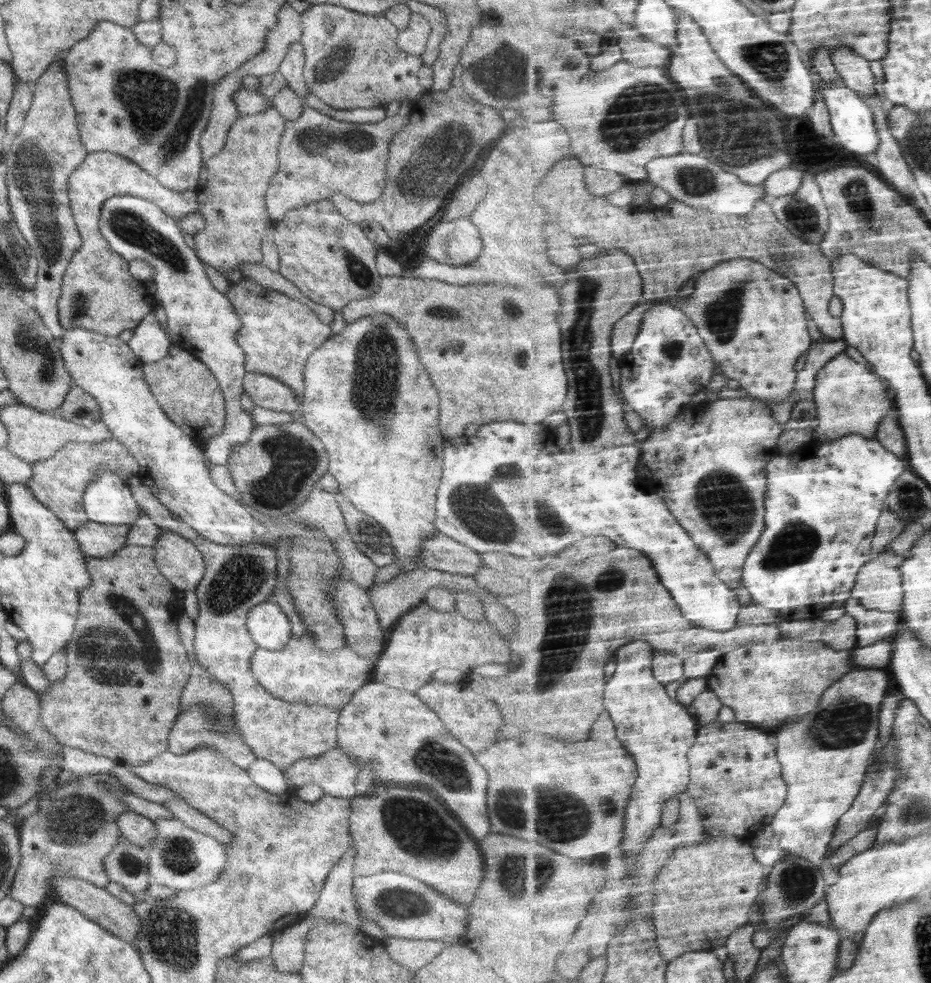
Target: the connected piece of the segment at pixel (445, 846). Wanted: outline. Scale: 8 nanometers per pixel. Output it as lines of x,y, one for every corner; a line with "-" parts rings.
388,786
378,795
353,797
349,804
349,834
357,848
356,876
398,872
428,883
456,898
455,902
472,903
485,876
482,852
458,818
436,798
416,788

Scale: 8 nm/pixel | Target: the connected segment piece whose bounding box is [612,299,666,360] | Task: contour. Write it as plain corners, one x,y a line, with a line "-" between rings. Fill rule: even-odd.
661,299
657,301
644,301
632,313
624,316
616,324
612,338
612,352
614,357
619,360
619,358
631,352
638,334
642,332
644,316
648,314
650,308
654,308
654,306
658,306
661,303
666,303
666,301

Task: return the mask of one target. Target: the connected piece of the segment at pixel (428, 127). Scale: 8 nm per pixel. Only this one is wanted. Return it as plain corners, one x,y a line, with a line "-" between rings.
460,65
454,68
453,79
448,90
438,92
426,90
418,100
413,101
408,124
398,134
395,134
392,140
387,170
385,171
388,177
387,184
384,186
381,198
376,200
376,203
359,204
345,198
346,196
342,196
342,194
334,194
331,199
338,212
354,224
359,224
364,220
378,222
390,238
390,242
385,248
386,252
404,268
414,268
426,258
424,248
428,235
440,221
445,210
440,209
442,202
452,198
450,192
458,190
460,184
479,172
484,162
484,156
480,156
480,154
486,154
490,143
500,139
500,134
506,128
504,120
494,110
494,107
483,105
465,93
461,81
462,71

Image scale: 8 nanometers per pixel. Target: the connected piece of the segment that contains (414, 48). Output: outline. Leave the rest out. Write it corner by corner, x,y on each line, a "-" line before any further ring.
412,13
408,27
399,31
396,44
402,52
406,52
411,58
420,57
426,49
431,32
428,19
421,14

